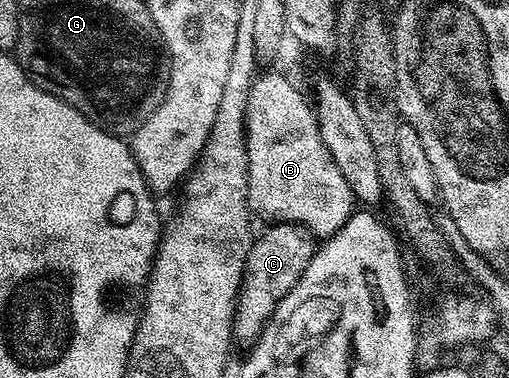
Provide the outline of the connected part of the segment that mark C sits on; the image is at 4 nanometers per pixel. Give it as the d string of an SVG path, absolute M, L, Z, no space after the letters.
M275 222L256 235L245 261L245 274L237 292L237 309L233 312L233 336L238 343L252 344L261 337L261 329L275 312L279 300L295 288L307 264L313 258L315 239L305 226L294 222Z

